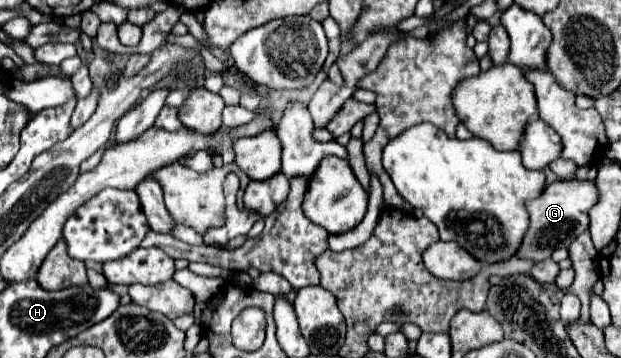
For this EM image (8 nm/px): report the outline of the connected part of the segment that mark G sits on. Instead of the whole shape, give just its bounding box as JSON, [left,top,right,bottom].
[517,181,597,261]

